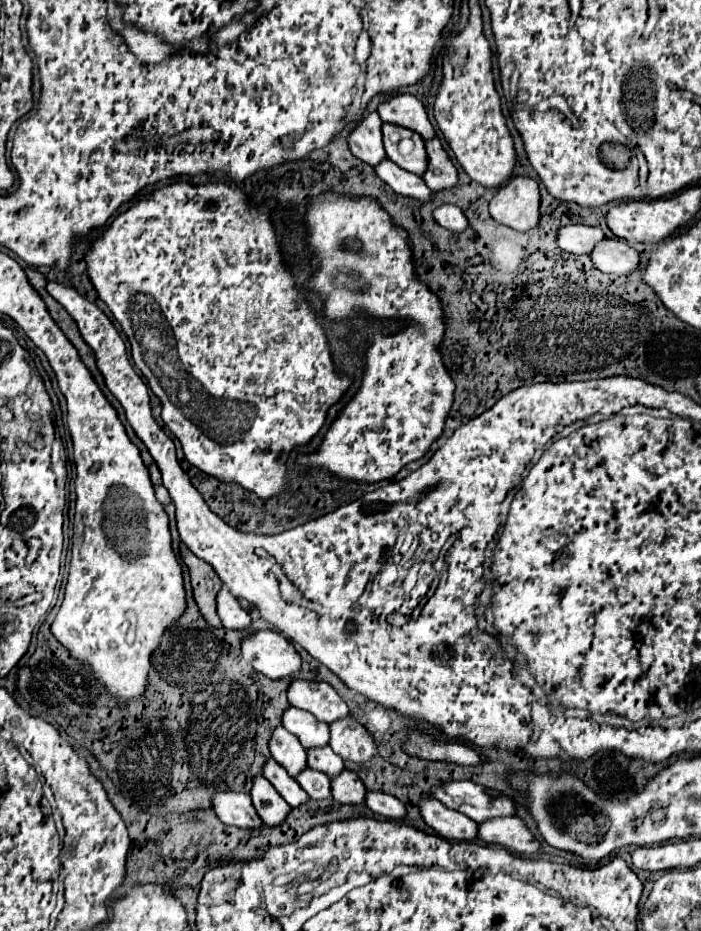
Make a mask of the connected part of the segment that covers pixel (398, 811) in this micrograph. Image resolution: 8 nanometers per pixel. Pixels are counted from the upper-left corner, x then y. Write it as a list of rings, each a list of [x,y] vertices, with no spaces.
[[[369,791],[367,799],[365,799],[365,805],[373,813],[379,813],[379,815],[383,815],[387,819],[393,819],[393,821],[399,821],[407,815],[407,807],[397,797],[381,793],[381,791]]]

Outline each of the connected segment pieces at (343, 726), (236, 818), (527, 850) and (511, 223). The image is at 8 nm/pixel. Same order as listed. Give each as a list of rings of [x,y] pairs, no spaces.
[[[351,715],[331,723],[329,747],[343,759],[355,761],[359,765],[375,759],[379,755],[373,735]]]
[[[217,793],[213,797],[213,809],[225,825],[241,829],[261,829],[263,825],[261,817],[257,817],[257,811],[253,809],[249,793]]]
[[[497,817],[485,823],[479,823],[479,839],[485,843],[501,845],[509,851],[521,855],[535,855],[541,851],[539,841],[533,837],[529,827],[519,817]]]
[[[513,177],[489,203],[491,217],[515,231],[531,231],[539,225],[539,187],[529,177]]]

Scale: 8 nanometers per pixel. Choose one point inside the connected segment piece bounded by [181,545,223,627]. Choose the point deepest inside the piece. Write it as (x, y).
(206, 584)

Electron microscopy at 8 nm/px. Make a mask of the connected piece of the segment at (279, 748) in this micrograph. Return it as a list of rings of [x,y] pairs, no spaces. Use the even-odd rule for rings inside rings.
[[[277,727],[273,731],[269,749],[271,749],[273,759],[279,765],[283,765],[291,777],[297,777],[297,773],[301,773],[301,769],[307,769],[307,761],[305,761],[307,751],[297,741],[297,737],[293,737],[293,733],[289,733],[287,729]]]

